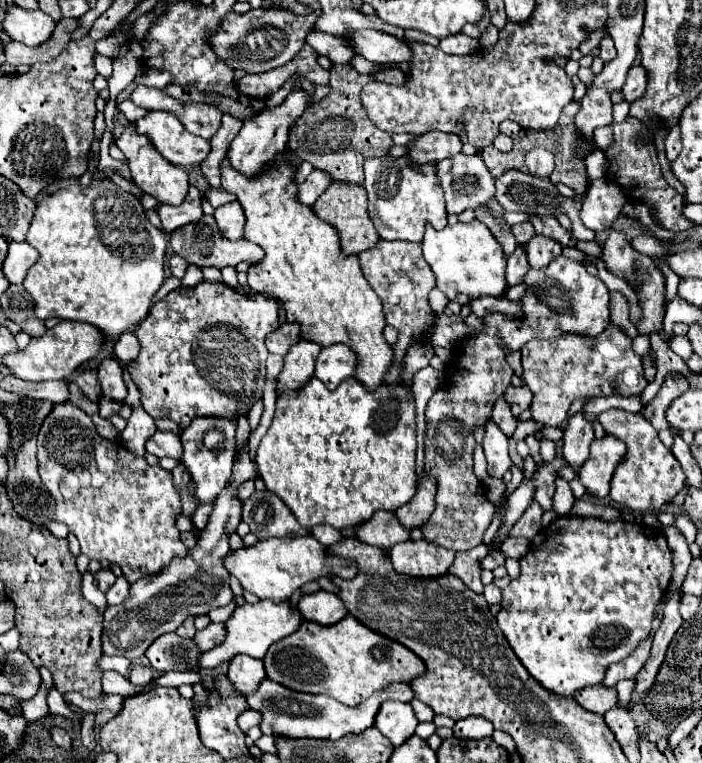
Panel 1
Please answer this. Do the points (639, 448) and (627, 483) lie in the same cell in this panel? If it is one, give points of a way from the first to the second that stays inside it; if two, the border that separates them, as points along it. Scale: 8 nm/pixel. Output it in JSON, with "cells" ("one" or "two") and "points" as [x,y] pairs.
{"cells":"one","points":[[629,464]]}

